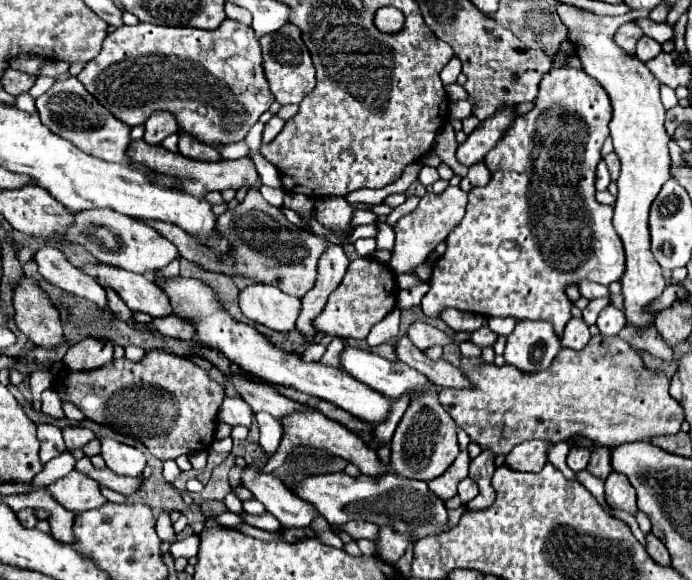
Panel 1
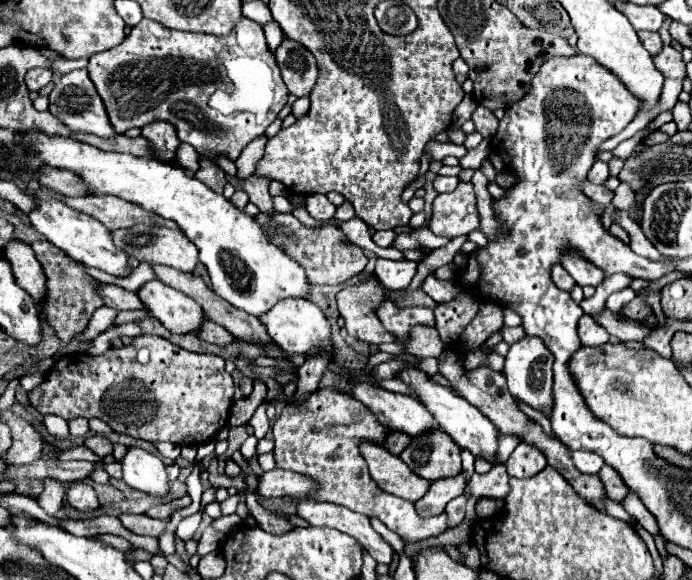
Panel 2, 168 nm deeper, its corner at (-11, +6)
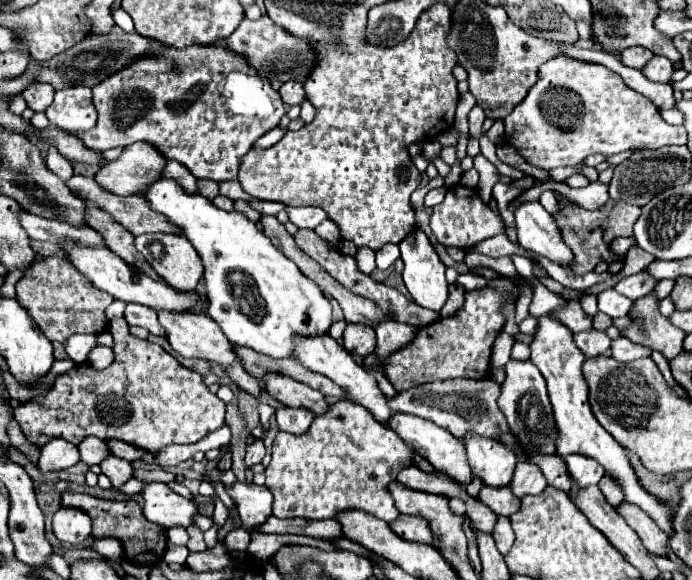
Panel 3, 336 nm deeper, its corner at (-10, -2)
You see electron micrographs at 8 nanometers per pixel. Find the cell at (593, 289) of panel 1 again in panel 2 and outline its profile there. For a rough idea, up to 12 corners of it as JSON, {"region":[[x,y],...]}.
{"region":[[564,254],[562,266],[580,286],[598,286],[604,272]]}

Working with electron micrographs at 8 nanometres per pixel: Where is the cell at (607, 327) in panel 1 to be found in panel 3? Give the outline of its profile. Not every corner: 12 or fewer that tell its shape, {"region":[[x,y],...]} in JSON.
{"region":[[605,290],[597,296],[599,310],[627,316],[631,300]]}

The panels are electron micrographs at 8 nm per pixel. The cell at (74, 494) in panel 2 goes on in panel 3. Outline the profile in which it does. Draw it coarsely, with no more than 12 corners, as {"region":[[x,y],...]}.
{"region":[[59,508],[53,532],[63,544],[83,546],[91,518]]}

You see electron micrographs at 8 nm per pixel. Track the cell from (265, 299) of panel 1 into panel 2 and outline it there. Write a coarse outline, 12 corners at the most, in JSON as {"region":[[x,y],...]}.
{"region":[[302,298],[260,318],[290,356],[336,356],[330,322]]}

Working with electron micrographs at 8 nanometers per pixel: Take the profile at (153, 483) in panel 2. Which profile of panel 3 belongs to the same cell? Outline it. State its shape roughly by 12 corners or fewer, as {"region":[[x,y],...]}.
{"region":[[145,482],[143,514],[171,528],[191,526],[195,504],[165,482]]}

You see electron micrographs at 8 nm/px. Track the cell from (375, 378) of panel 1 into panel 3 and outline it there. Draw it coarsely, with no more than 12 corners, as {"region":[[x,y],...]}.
{"region":[[495,438],[461,440],[475,476],[507,486],[517,456]]}

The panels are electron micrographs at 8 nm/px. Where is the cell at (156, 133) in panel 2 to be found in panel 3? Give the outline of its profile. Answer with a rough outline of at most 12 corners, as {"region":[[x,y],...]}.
{"region":[[135,142],[101,166],[95,180],[131,196],[161,178],[167,158]]}

